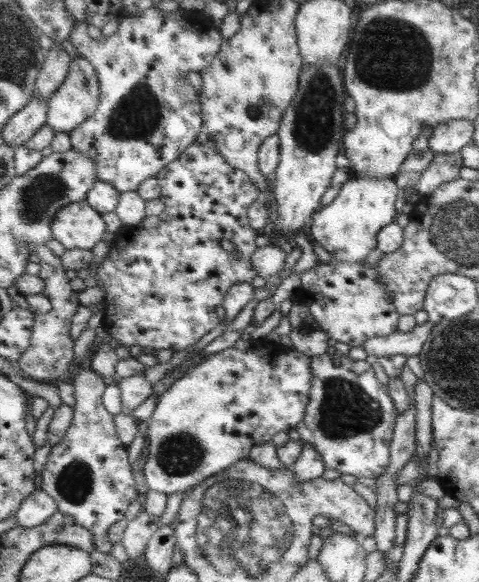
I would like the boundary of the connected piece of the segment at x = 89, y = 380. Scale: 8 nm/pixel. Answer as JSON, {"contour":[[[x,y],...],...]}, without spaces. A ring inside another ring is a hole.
{"contour":[[[90,366],[79,368],[76,374],[72,374],[70,380],[75,386],[76,395],[73,423],[67,430],[63,442],[51,449],[47,457],[41,474],[41,489],[55,498],[59,512],[74,517],[79,525],[93,533],[97,550],[111,554],[113,543],[107,537],[111,525],[121,521],[129,509],[129,503],[133,499],[141,499],[141,496],[135,489],[135,477],[133,477],[133,469],[129,463],[127,446],[117,435],[115,415],[111,414],[104,404],[104,393],[108,386],[106,379],[91,369]]]}

